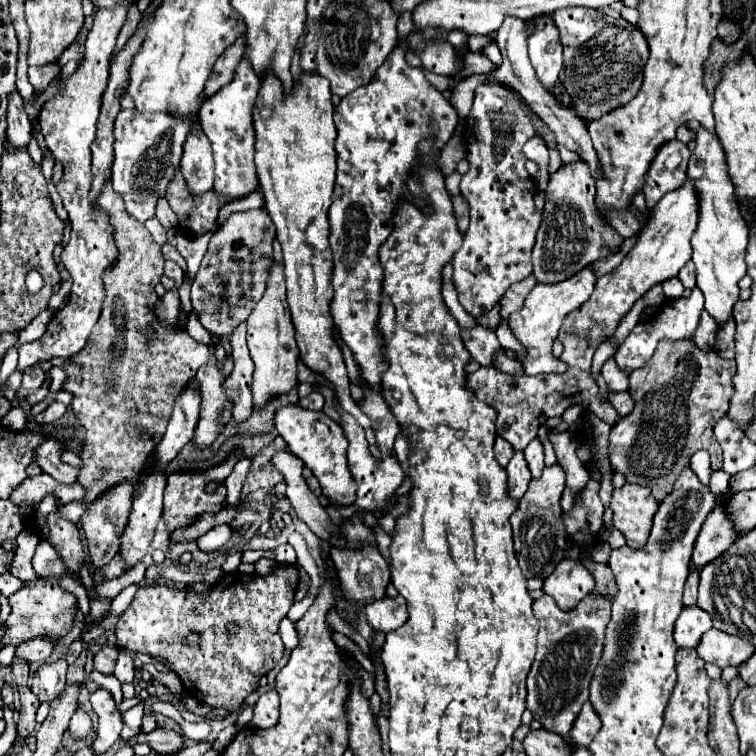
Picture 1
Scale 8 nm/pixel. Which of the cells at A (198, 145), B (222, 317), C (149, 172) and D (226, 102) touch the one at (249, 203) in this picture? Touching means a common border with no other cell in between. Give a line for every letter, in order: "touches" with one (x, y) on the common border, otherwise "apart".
A: apart
B: touches (239, 211)
C: apart
D: touches (244, 196)

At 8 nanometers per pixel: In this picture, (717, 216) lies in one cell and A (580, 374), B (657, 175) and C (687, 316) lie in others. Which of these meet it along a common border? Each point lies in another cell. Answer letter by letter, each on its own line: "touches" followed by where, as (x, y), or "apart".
A: touches (697, 215)
B: touches (687, 166)
C: touches (702, 296)

